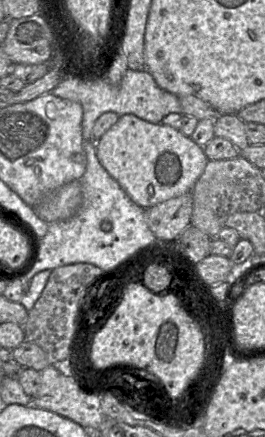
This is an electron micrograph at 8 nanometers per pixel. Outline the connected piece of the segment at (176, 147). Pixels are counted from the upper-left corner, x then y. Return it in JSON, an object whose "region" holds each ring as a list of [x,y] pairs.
{"region":[[[134,114],[121,115],[97,140],[96,156],[131,200],[143,209],[192,192],[209,160],[203,147],[180,130],[162,123],[153,124]]]}

